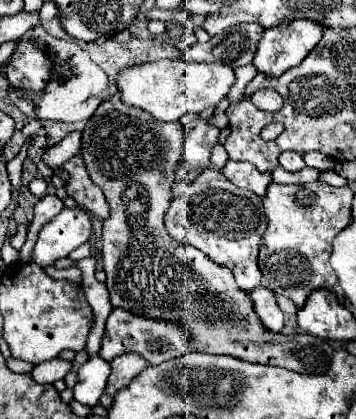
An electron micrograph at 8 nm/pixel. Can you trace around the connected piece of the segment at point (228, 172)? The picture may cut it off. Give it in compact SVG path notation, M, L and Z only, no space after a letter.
M227 160L225 168L221 170L235 186L239 188L247 188L259 196L263 196L267 192L267 186L271 182L271 174L269 172L259 172L257 168L253 168L251 164L245 162L233 162Z

